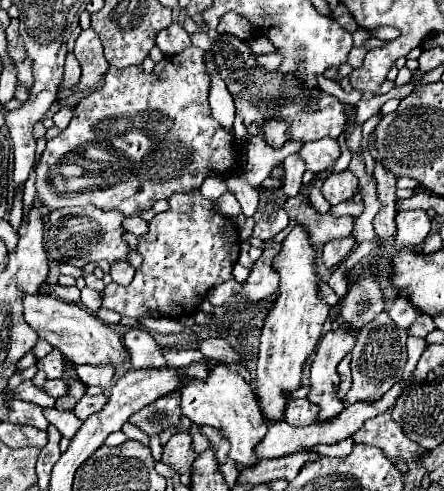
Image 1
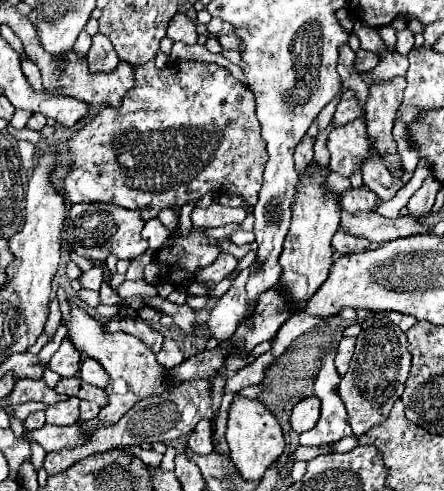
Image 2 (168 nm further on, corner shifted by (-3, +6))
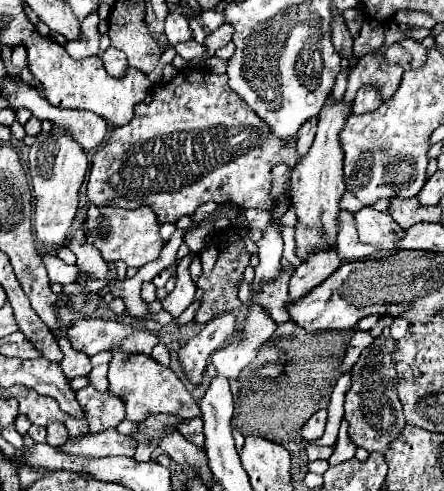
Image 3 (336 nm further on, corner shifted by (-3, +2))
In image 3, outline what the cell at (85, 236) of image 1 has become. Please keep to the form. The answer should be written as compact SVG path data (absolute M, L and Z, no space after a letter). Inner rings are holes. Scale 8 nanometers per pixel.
M91 204L87 210L85 226L87 226L87 240L101 252L105 262L123 260L127 266L141 268L147 262L157 260L159 252L165 246L165 242L159 236L157 216L148 206L142 206L139 210L121 210L121 208L96 207Z

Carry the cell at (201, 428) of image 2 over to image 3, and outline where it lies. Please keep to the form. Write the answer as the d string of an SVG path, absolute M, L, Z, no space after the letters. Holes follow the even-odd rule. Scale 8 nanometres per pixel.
M197 416L197 418L189 418L189 420L183 420L177 430L189 440L193 442L195 446L203 446L203 420Z

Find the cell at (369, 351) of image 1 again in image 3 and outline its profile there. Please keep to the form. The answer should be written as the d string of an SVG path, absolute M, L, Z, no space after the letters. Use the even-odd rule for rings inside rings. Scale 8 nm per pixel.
M375 338L371 346L363 350L353 366L353 386L345 396L345 418L349 422L349 438L365 448L367 452L385 454L391 440L403 432L407 420L401 410L395 388L391 386L395 378L395 366L391 362L391 352L395 350L393 338Z

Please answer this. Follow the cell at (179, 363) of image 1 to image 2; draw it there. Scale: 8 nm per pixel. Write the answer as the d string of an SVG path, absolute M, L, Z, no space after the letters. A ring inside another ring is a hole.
M165 338L163 348L161 348L161 352L157 354L157 362L159 362L161 366L165 366L167 370L171 370L171 368L175 368L177 364L183 362L183 352L179 350L179 346L177 346L175 340Z

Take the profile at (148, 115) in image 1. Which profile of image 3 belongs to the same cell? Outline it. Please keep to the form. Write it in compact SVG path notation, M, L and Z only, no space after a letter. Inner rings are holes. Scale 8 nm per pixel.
M183 68L171 82L157 84L151 102L137 104L133 120L123 128L113 128L107 144L97 148L87 182L87 198L91 204L105 206L109 198L125 196L149 206L157 214L159 224L165 220L177 222L185 214L191 216L205 202L233 202L241 208L271 210L271 168L275 164L295 168L295 140L289 144L271 134L267 122L251 112L251 108L229 88L227 74L217 76L209 70Z

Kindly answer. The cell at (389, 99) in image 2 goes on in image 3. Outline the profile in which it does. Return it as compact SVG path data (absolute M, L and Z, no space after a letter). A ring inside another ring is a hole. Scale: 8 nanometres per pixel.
M367 54L349 74L349 86L345 96L347 100L353 100L357 88L361 88L363 84L377 84L383 100L389 100L391 94L395 94L395 90L399 88L401 76L403 66L389 66L389 62L383 56Z

